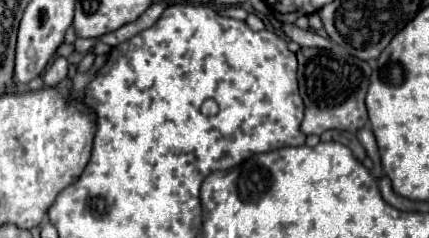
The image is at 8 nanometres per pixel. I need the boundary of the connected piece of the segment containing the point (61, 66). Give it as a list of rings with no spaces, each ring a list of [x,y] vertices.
[[[57,57],[51,67],[43,73],[43,81],[45,81],[45,87],[55,87],[59,81],[63,81],[67,77],[67,59],[65,57]]]

